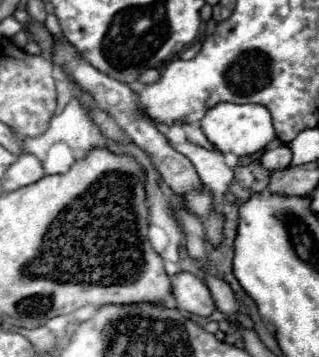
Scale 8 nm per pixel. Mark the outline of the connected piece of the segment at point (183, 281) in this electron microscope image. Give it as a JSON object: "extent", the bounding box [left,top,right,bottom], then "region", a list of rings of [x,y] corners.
{"extent":[171,272,215,316],"region":[[[179,272],[171,276],[171,294],[177,302],[177,308],[197,314],[197,316],[211,316],[215,310],[215,302],[205,280],[197,278],[191,272]]]}

